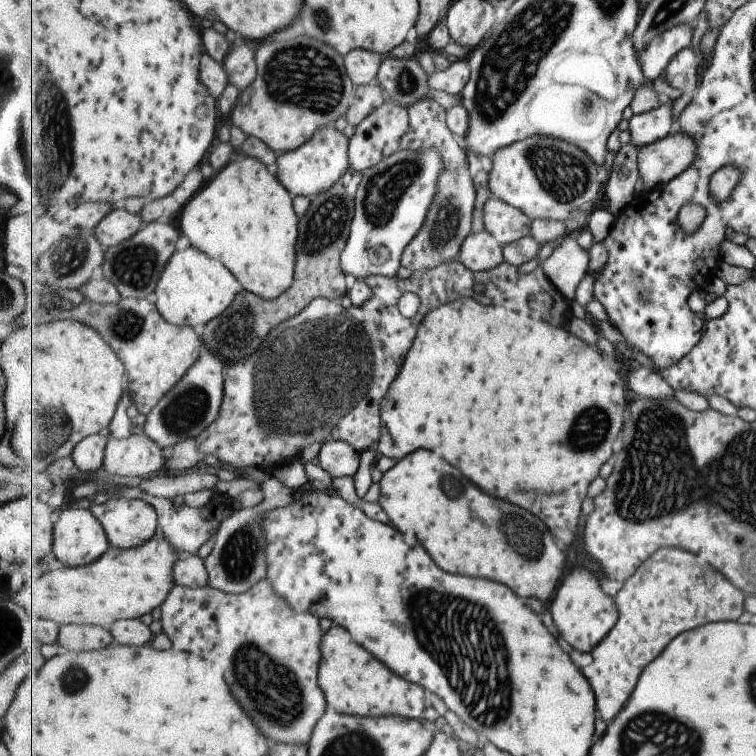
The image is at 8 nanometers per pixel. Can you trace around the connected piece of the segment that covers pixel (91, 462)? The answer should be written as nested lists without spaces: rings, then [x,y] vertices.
[[[101,432],[88,436],[77,444],[73,449],[71,458],[75,461],[78,473],[103,472],[108,439],[107,433]]]

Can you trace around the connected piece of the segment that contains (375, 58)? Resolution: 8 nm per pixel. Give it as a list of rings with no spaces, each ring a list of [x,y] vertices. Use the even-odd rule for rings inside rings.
[[[355,49],[345,57],[349,78],[358,86],[373,84],[386,56],[378,52]]]

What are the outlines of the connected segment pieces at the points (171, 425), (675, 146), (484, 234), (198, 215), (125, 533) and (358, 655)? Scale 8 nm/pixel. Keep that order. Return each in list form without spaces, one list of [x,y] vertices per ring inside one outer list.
[[[211,350],[198,358],[188,373],[157,403],[147,415],[143,432],[159,446],[168,448],[195,438],[211,426],[220,414],[223,404],[223,378],[225,365],[221,357]]]
[[[679,130],[639,150],[639,170],[647,190],[669,184],[697,160],[698,142],[692,134]]]
[[[487,229],[471,233],[458,251],[459,260],[473,272],[491,270],[504,260],[503,244]]]
[[[255,157],[235,160],[225,167],[217,178],[204,187],[183,206],[176,221],[183,230],[183,242],[189,242],[209,256],[225,262],[225,266],[245,284],[247,290],[264,299],[274,299],[287,292],[296,278],[297,240],[299,240],[299,218],[293,208],[293,198],[288,188],[275,173]]]
[[[114,498],[96,502],[89,510],[102,522],[110,544],[120,549],[143,545],[159,532],[159,514],[145,501]]]
[[[333,626],[323,638],[323,662],[321,663],[321,688],[325,690],[329,706],[337,712],[347,712],[360,717],[402,716],[419,719],[425,710],[425,690],[419,684],[407,682],[389,670],[381,660],[369,654],[364,646],[351,640],[349,632],[341,626]]]

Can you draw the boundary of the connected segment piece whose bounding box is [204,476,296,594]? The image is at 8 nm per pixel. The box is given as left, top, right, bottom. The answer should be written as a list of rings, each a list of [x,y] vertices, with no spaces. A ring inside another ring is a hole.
[[[275,476],[263,481],[261,487],[264,497],[259,504],[223,517],[216,532],[214,549],[204,560],[211,587],[233,594],[244,593],[266,578],[268,536],[264,517],[271,511],[288,507],[294,501],[296,489],[289,488]]]

